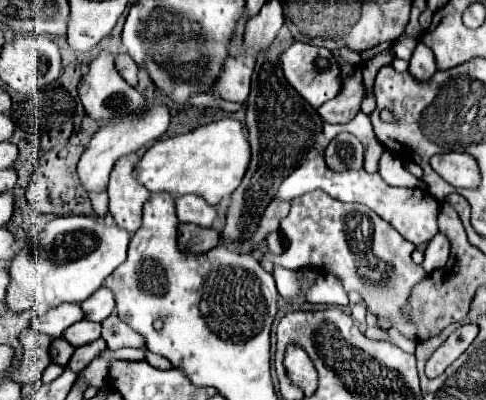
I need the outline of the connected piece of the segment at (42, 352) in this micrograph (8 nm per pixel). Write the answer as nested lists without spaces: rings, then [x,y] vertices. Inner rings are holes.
[[[26,328],[26,330],[22,330],[18,340],[24,346],[22,362],[16,368],[18,370],[18,382],[28,384],[28,382],[34,382],[34,380],[42,378],[42,372],[52,362],[48,350],[50,350],[50,342],[54,338],[48,336],[48,334],[36,332],[34,328]]]

